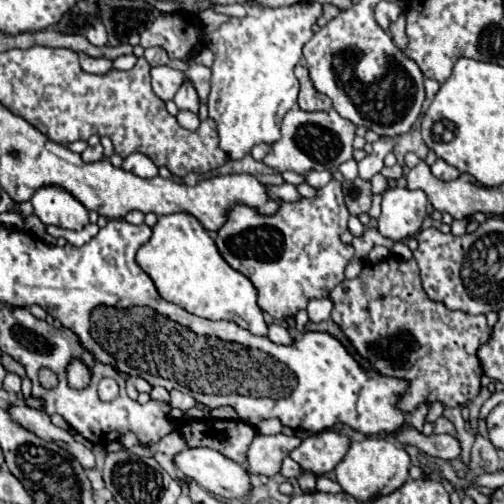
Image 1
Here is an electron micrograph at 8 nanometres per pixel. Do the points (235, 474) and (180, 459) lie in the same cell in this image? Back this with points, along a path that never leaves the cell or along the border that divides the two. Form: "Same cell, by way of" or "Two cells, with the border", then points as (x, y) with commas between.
Same cell, by way of (208, 472)

